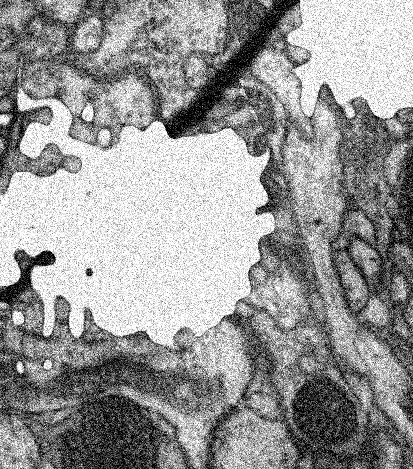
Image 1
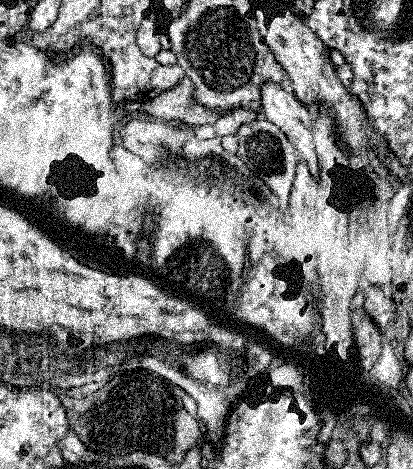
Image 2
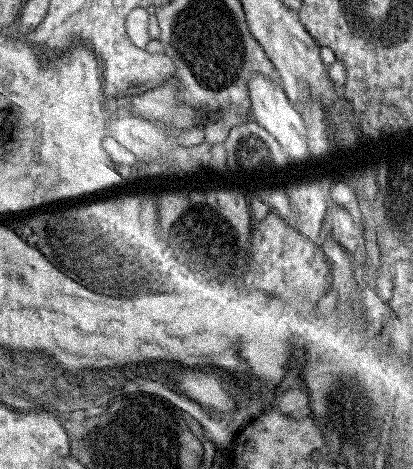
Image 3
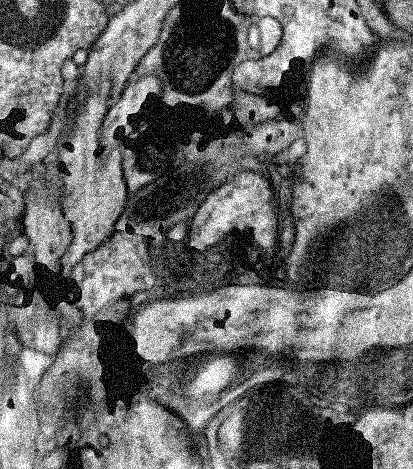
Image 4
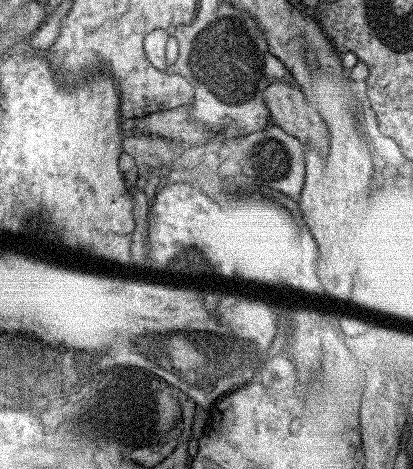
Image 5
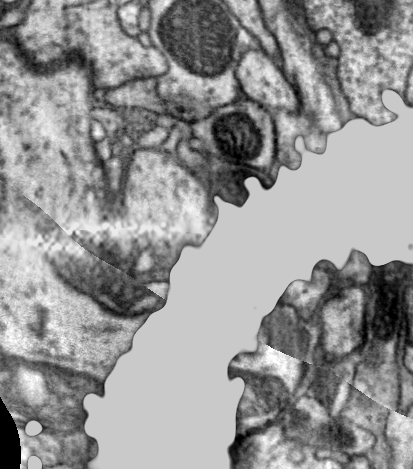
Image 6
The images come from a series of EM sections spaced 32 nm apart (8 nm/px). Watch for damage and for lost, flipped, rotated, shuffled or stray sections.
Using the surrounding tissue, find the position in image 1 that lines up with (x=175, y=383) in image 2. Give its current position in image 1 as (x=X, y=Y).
(x=152, y=410)

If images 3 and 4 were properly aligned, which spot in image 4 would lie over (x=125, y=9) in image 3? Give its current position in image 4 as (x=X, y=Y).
(x=281, y=17)

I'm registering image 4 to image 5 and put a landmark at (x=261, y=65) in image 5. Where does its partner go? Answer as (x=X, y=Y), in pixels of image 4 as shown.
(x=166, y=55)

